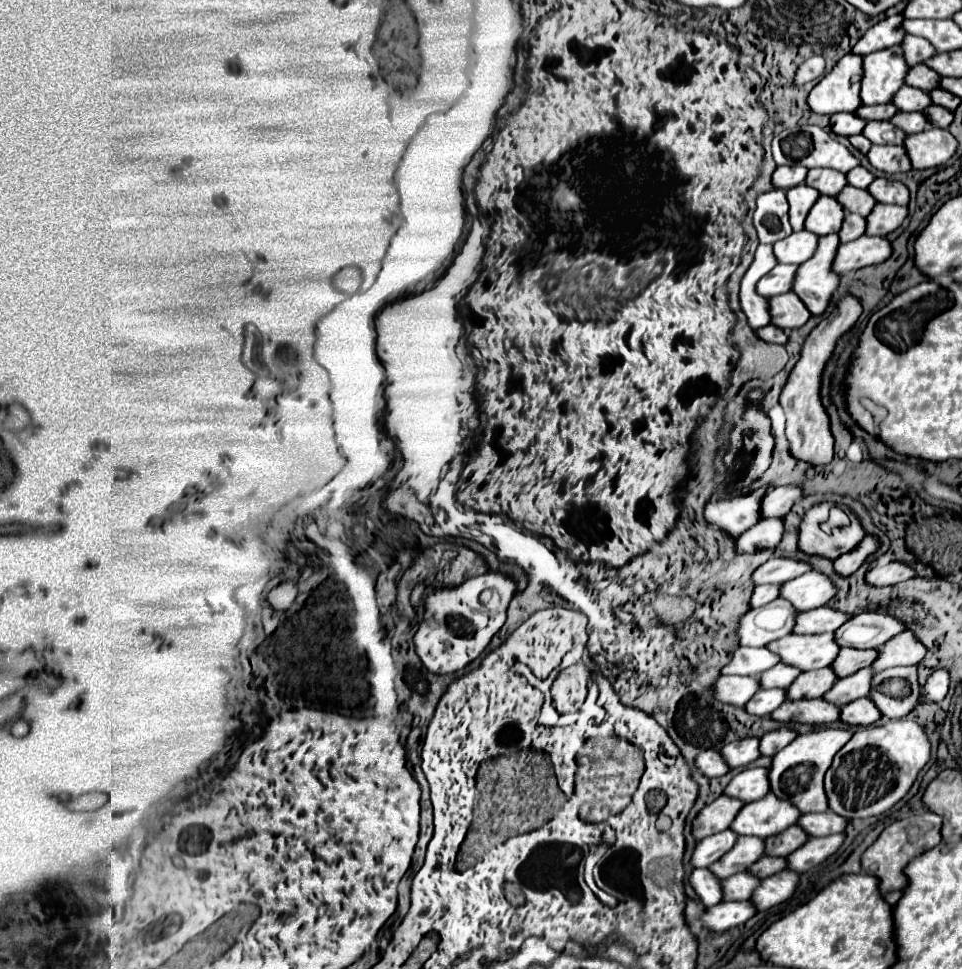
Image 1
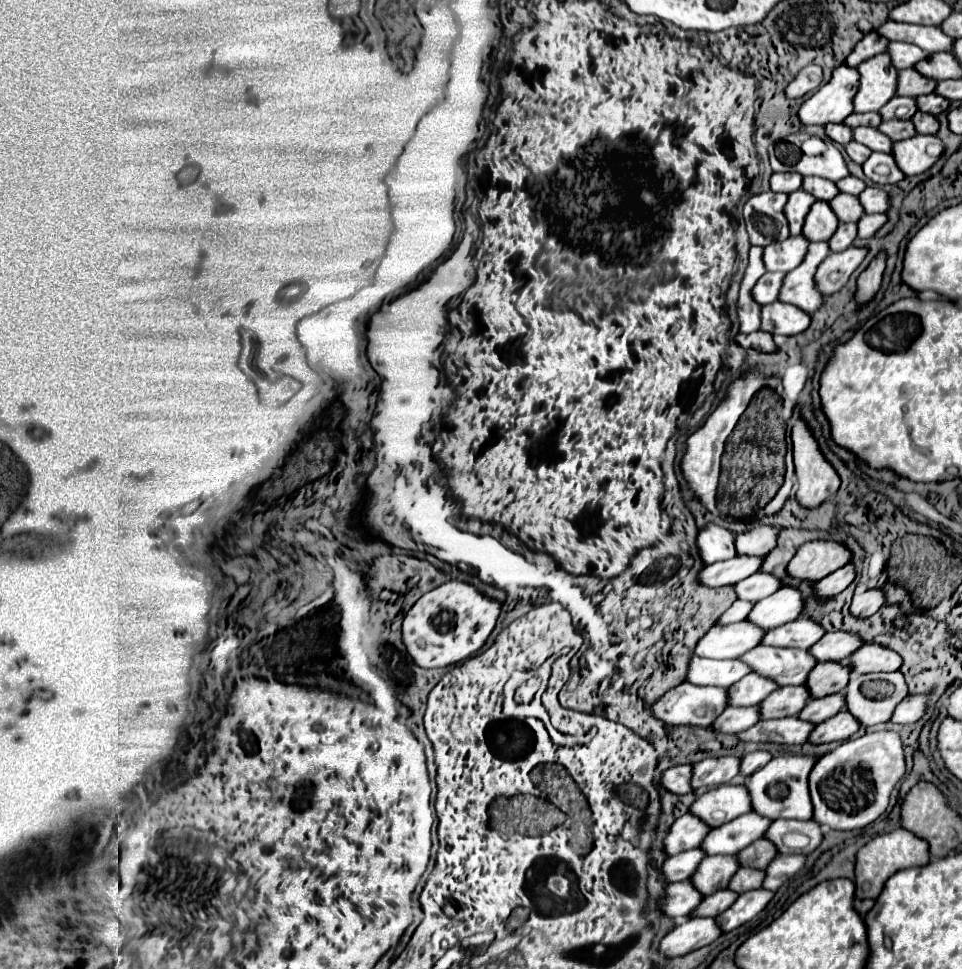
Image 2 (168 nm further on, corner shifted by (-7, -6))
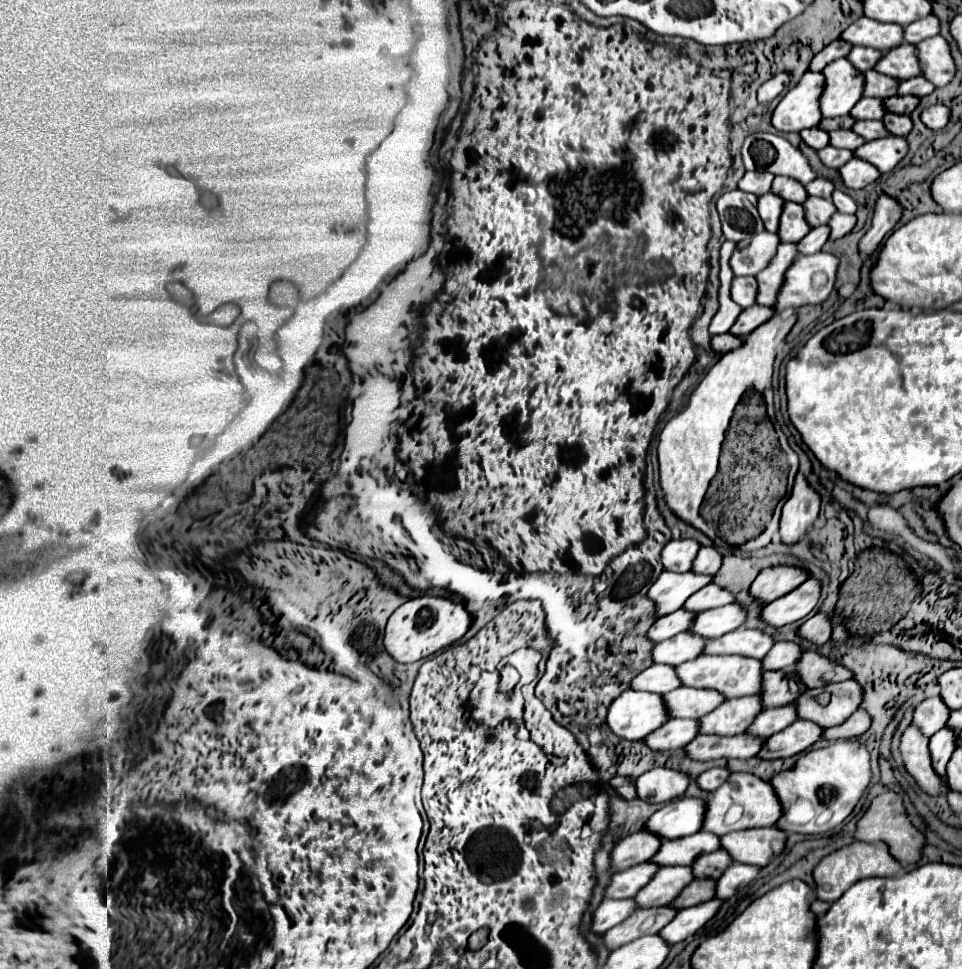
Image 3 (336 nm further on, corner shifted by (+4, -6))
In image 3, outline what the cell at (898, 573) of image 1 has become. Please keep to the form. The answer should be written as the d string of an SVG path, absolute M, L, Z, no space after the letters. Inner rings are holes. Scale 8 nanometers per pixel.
M813 615L809 617L805 623L801 623L795 631L795 635L803 641L809 641L813 645L823 645L829 641L829 635L831 635L831 621L829 621L829 615Z

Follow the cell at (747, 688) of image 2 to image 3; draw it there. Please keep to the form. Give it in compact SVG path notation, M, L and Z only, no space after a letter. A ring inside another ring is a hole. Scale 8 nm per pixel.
M673 689L663 695L667 717L671 719L697 719L715 709L723 697L711 689Z

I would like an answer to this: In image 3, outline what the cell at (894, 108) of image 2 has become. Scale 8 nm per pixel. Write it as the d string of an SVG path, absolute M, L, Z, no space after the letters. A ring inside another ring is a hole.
M859 99L849 115L855 119L881 119L885 109L881 109L881 99Z

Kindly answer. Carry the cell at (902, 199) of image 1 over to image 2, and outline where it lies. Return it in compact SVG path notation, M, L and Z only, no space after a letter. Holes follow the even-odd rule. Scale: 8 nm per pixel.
M868 187L858 195L866 213L888 213L890 209L890 193L880 187Z

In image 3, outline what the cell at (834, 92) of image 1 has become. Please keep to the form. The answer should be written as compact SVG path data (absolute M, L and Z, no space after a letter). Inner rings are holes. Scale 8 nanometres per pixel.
M807 71L801 81L785 93L779 105L773 111L771 125L783 133L799 133L803 129L811 129L821 121L821 113L817 113L817 97L823 89L821 73Z

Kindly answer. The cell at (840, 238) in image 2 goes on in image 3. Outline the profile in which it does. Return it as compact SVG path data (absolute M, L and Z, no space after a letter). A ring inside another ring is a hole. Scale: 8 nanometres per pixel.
M823 225L823 227L817 227L817 229L811 229L799 243L797 243L797 251L801 255L813 255L817 251L821 251L821 247L825 245L825 241L829 239L829 227Z

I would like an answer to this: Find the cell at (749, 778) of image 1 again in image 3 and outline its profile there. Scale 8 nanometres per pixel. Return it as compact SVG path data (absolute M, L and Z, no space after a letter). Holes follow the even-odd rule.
M677 799L671 803L665 803L657 813L653 813L645 825L643 831L657 835L659 839L679 839L693 835L701 829L705 813L705 801L703 799Z

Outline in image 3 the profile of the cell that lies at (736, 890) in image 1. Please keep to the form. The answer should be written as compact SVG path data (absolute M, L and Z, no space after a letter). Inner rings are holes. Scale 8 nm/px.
M653 907L653 909L639 909L637 913L631 913L625 921L611 927L603 933L603 945L607 949L617 949L619 945L625 945L633 939L639 939L643 935L655 935L669 917L677 913L669 907Z

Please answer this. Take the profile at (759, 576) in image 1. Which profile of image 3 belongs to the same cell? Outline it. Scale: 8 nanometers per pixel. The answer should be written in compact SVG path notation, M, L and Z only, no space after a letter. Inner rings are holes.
M705 585L705 589L695 591L683 605L685 611L701 611L701 609L713 609L733 603L733 595L725 593L723 589L717 589L717 585Z

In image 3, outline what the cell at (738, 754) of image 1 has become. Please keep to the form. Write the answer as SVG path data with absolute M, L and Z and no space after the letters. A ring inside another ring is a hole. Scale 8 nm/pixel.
M651 769L637 777L635 789L637 797L647 803L669 803L685 793L689 785L689 777L681 771L673 769Z

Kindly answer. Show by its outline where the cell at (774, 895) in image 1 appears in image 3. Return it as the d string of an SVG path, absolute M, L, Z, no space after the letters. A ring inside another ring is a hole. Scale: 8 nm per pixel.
M711 899L701 905L681 909L657 935L665 943L675 945L675 943L687 939L689 935L693 935L697 929L701 929L717 913L719 905L721 905L721 899Z

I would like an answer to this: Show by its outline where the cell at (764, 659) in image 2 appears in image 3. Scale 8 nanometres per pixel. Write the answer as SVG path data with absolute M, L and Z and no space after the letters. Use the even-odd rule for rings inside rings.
M701 655L693 661L685 661L675 667L675 675L683 687L713 689L725 699L737 699L745 695L755 695L761 689L761 661L749 661L749 657L721 657L721 655Z

